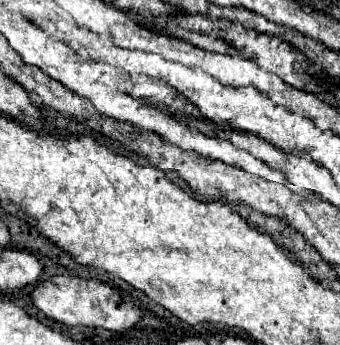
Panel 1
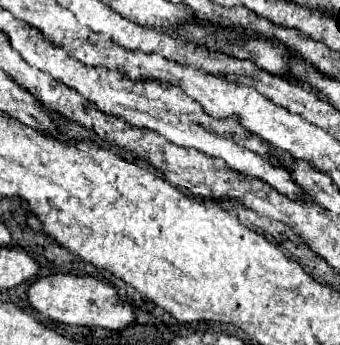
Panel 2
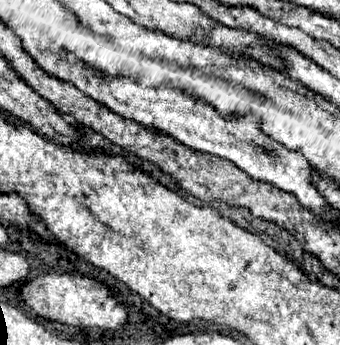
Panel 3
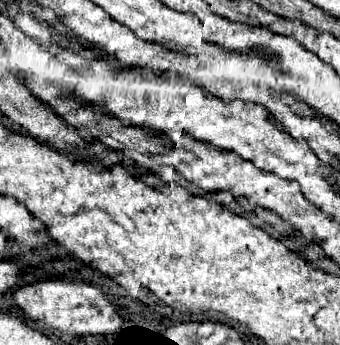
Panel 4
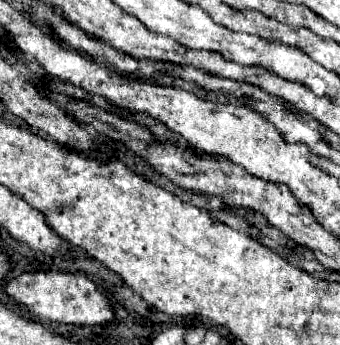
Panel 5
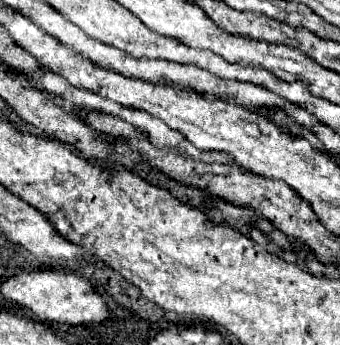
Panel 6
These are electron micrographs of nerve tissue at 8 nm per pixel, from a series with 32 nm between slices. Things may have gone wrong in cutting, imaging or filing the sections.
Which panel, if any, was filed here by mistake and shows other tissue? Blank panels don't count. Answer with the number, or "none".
none

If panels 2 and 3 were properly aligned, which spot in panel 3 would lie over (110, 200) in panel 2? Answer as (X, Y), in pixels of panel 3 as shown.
(107, 201)

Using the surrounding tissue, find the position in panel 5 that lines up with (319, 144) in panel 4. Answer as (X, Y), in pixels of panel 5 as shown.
(310, 151)

